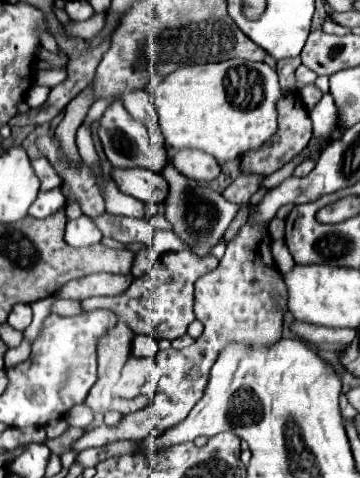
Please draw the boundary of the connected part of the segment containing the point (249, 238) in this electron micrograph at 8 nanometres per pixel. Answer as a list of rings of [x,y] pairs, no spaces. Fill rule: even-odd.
[[[249,218],[237,236],[229,240],[217,270],[201,276],[195,284],[195,316],[205,326],[203,334],[189,348],[167,348],[157,354],[157,370],[161,376],[155,396],[151,400],[148,398],[148,405],[143,410],[123,416],[117,426],[103,424],[99,428],[87,430],[73,444],[73,450],[81,452],[93,446],[105,446],[115,440],[149,440],[161,436],[171,426],[177,426],[187,418],[191,408],[201,398],[201,392],[209,380],[209,368],[217,360],[221,348],[233,340],[245,344],[271,344],[273,340],[279,340],[287,312],[287,286],[271,254],[269,226]]]

